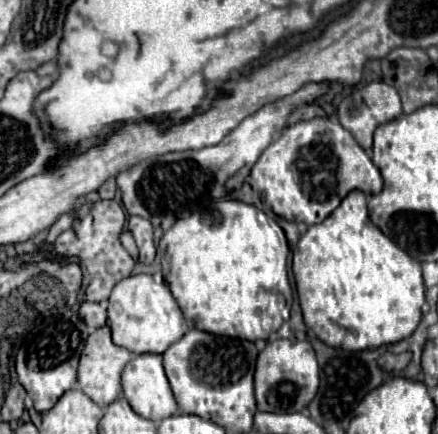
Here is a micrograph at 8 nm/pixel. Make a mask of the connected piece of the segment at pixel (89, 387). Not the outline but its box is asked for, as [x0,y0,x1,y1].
[77,325,133,407]

